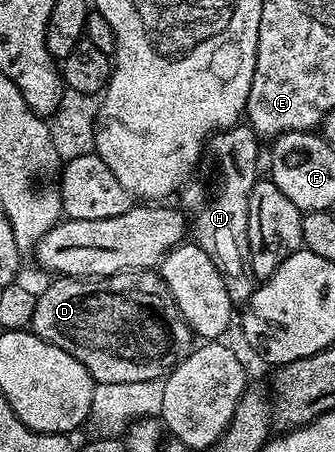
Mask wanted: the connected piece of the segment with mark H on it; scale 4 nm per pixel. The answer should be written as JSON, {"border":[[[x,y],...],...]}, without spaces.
{"border":[[[248,125],[226,127],[210,135],[200,163],[179,191],[179,207],[188,218],[192,242],[215,261],[215,269],[219,269],[219,277],[223,277],[227,288],[227,297],[231,297],[234,305],[248,304],[259,282],[255,269],[251,269],[251,245],[247,241],[249,198],[259,178],[257,143],[259,137]]]}

